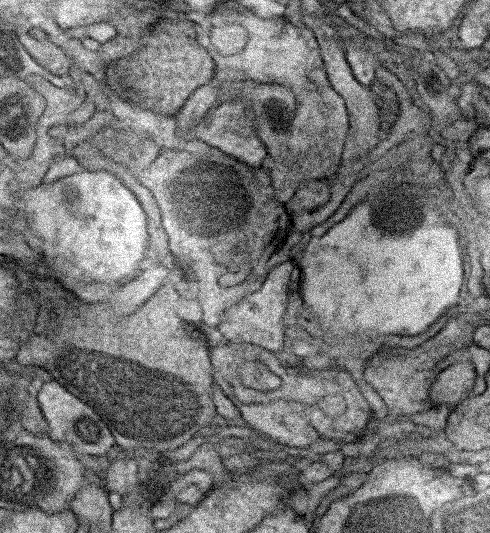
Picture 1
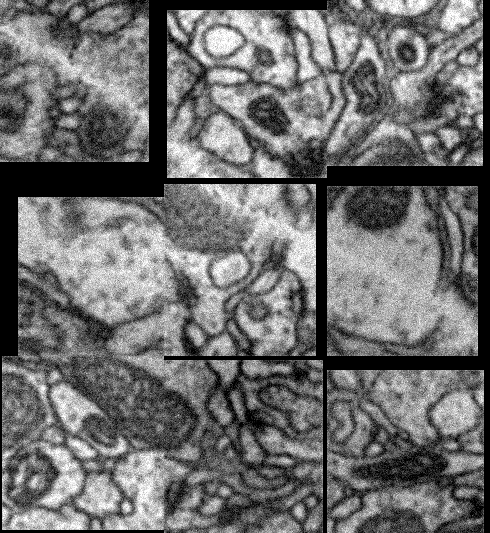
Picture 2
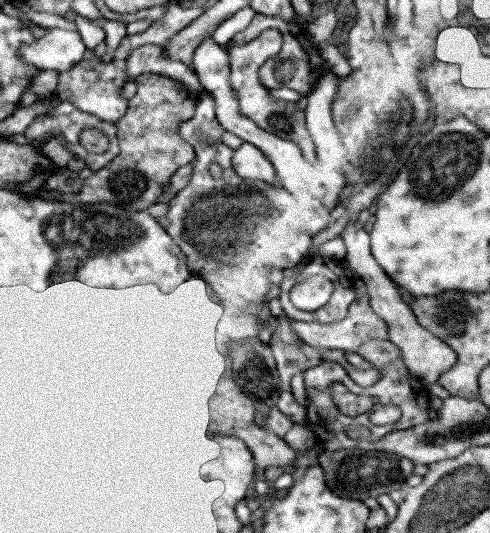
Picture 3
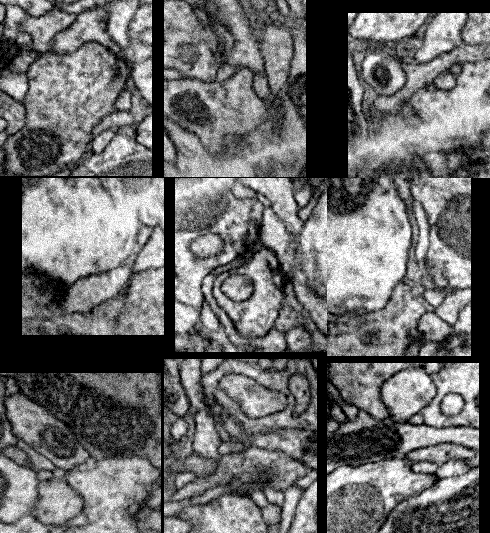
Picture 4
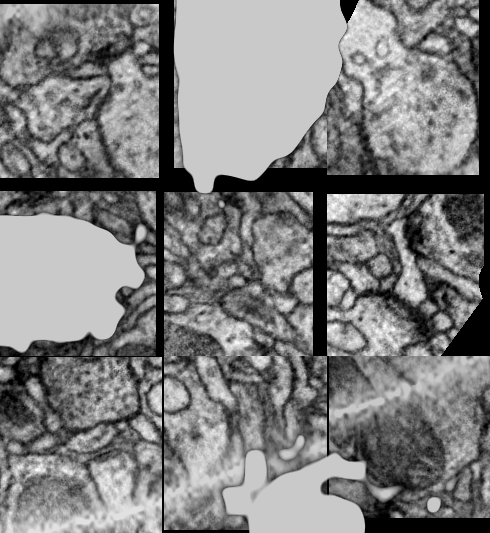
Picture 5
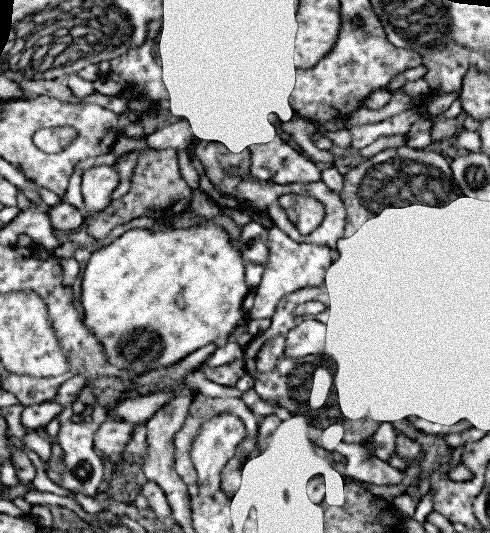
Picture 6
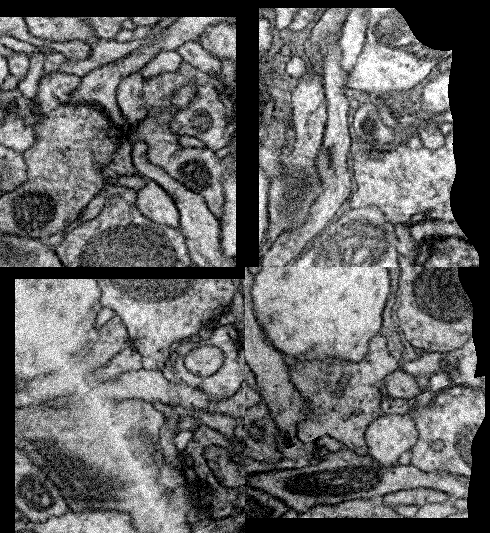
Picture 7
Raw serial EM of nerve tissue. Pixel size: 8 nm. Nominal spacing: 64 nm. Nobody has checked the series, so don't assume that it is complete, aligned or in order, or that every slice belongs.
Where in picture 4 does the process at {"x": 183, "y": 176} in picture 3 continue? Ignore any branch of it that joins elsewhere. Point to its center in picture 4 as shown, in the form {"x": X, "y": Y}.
{"x": 98, "y": 146}

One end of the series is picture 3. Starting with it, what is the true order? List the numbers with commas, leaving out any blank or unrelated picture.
3, 7, 4, 2, 5, 1, 6

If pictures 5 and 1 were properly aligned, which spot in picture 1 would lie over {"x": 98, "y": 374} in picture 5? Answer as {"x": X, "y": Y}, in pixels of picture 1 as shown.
{"x": 158, "y": 58}

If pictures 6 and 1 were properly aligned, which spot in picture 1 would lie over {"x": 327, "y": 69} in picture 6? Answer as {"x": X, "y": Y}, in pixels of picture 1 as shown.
{"x": 247, "y": 518}

